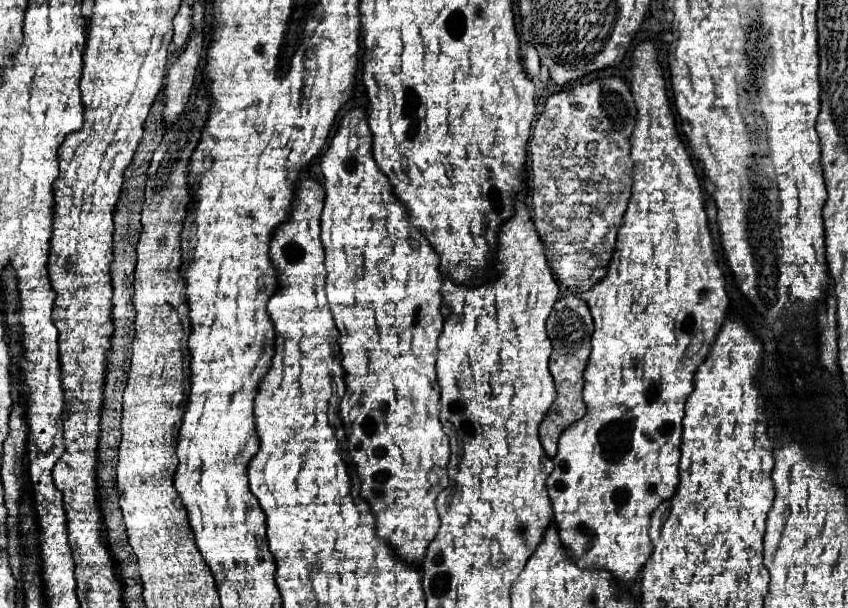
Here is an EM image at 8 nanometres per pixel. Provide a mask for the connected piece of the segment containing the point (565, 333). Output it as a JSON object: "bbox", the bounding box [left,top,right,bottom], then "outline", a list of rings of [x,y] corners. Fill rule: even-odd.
{"bbox":[540,293,594,457],"outline":[[[572,293],[566,297],[560,297],[546,321],[546,329],[548,329],[548,337],[552,341],[550,373],[554,377],[554,385],[556,385],[556,399],[554,399],[550,411],[546,413],[544,421],[540,423],[540,443],[546,451],[546,455],[554,457],[558,435],[562,433],[562,429],[572,425],[586,413],[586,405],[582,401],[582,385],[584,385],[582,373],[588,363],[590,337],[592,337],[592,329],[594,329],[588,305]]]}

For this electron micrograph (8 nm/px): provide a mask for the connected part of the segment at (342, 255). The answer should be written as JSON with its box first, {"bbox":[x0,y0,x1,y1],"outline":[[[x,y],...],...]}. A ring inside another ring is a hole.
{"bbox":[320,107,450,565],"outline":[[[354,107],[348,113],[344,113],[344,117],[338,123],[336,133],[330,137],[328,141],[328,149],[324,151],[324,155],[320,157],[320,167],[324,173],[324,191],[326,191],[326,199],[324,199],[324,211],[322,211],[322,243],[324,243],[324,251],[326,251],[326,293],[328,293],[328,303],[334,315],[334,323],[340,331],[340,349],[342,349],[342,367],[346,371],[346,385],[348,389],[352,389],[354,393],[346,393],[342,403],[340,403],[340,419],[344,423],[344,431],[346,431],[346,439],[348,439],[348,451],[356,463],[356,471],[362,479],[362,495],[368,501],[368,505],[372,505],[374,515],[376,515],[376,523],[378,523],[378,535],[382,539],[388,539],[388,545],[394,547],[394,551],[398,553],[398,557],[412,561],[416,565],[420,565],[428,543],[434,539],[434,533],[438,533],[438,525],[440,525],[440,517],[436,513],[436,497],[438,493],[448,485],[448,473],[446,473],[446,465],[448,465],[448,457],[450,457],[450,447],[448,447],[448,437],[442,431],[438,413],[440,413],[440,389],[436,383],[436,371],[434,371],[434,363],[436,363],[436,339],[438,333],[442,331],[442,323],[444,317],[440,313],[442,307],[442,295],[440,295],[440,287],[442,287],[442,273],[440,273],[440,259],[438,253],[434,251],[434,247],[430,245],[430,241],[418,233],[416,227],[412,227],[410,215],[406,205],[402,205],[402,201],[394,195],[392,191],[392,183],[388,181],[388,177],[378,169],[378,165],[374,163],[372,157],[372,133],[368,129],[368,121],[366,121],[366,113],[362,107]],[[354,405],[362,405],[362,413],[358,417],[350,417],[350,409]]]}

